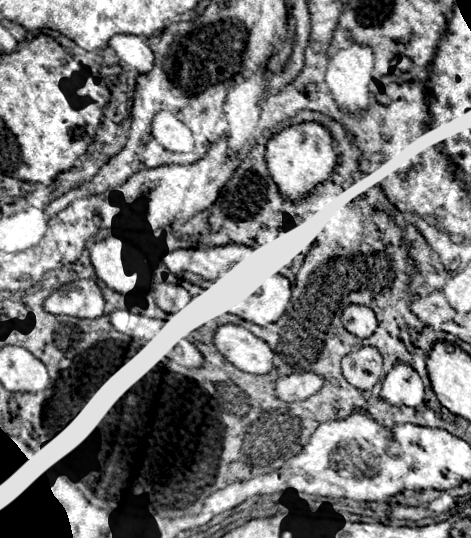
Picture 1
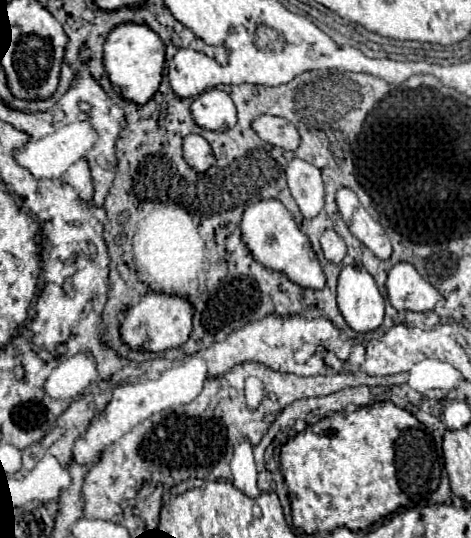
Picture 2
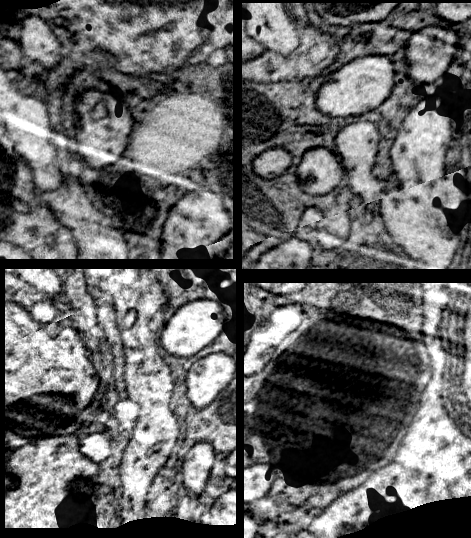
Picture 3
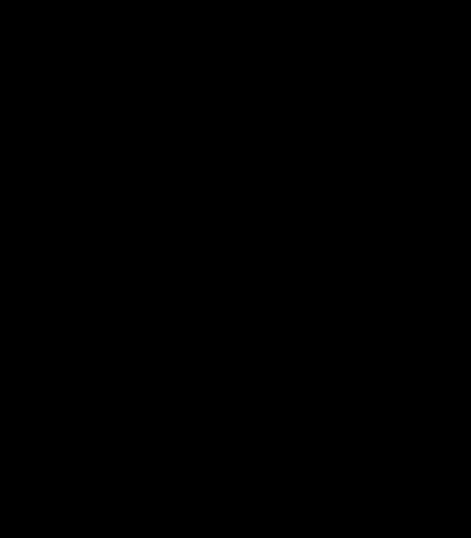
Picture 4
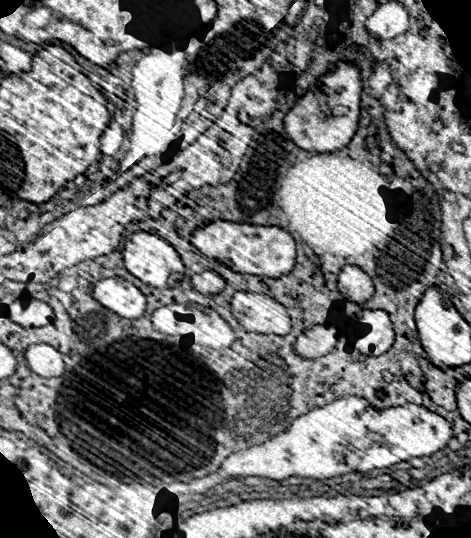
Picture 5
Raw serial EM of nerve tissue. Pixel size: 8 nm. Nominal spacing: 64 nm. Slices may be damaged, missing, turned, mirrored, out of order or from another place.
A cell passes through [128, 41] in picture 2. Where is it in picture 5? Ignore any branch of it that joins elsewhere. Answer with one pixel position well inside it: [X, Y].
[445, 336]

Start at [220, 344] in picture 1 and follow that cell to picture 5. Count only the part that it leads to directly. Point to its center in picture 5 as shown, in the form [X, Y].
[253, 311]

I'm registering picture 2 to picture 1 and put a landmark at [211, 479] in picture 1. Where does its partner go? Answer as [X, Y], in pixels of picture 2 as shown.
[392, 96]

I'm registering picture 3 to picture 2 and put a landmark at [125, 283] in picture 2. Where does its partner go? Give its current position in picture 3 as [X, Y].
[148, 98]

